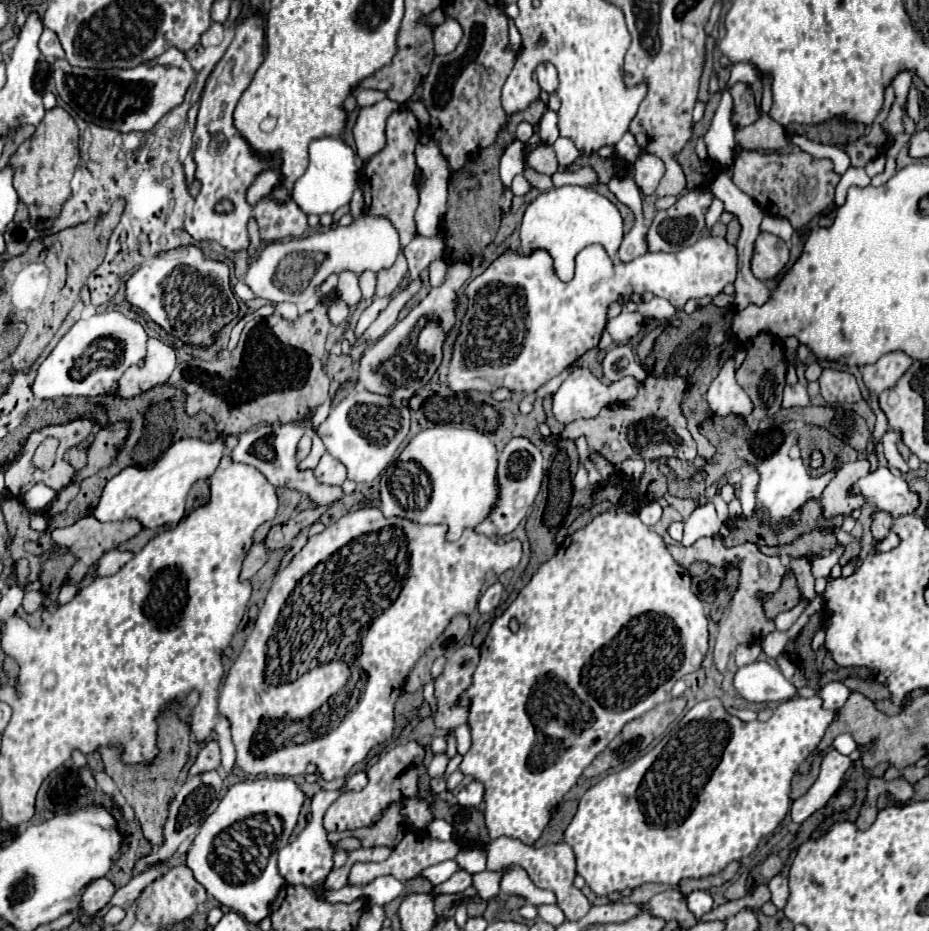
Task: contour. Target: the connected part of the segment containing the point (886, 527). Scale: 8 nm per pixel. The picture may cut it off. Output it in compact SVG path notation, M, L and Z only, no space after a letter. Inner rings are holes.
M876 509L872 513L872 535L874 535L874 539L886 537L890 533L890 523L892 523L892 517L886 511Z

